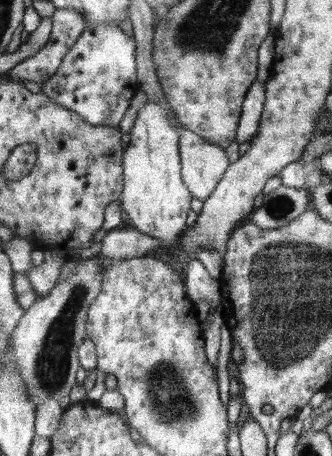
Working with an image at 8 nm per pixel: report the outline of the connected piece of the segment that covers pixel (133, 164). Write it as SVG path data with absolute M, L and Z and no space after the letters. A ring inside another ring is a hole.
M148 101L143 108L137 112L137 117L131 129L131 138L127 149L123 153L123 187L119 200L121 208L128 214L128 227L134 227L138 231L158 239L165 247L174 247L182 231L186 231L186 217L190 211L190 201L193 195L186 187L181 176L181 157L178 145L177 127L174 123L176 115L170 103L160 105L160 103Z

